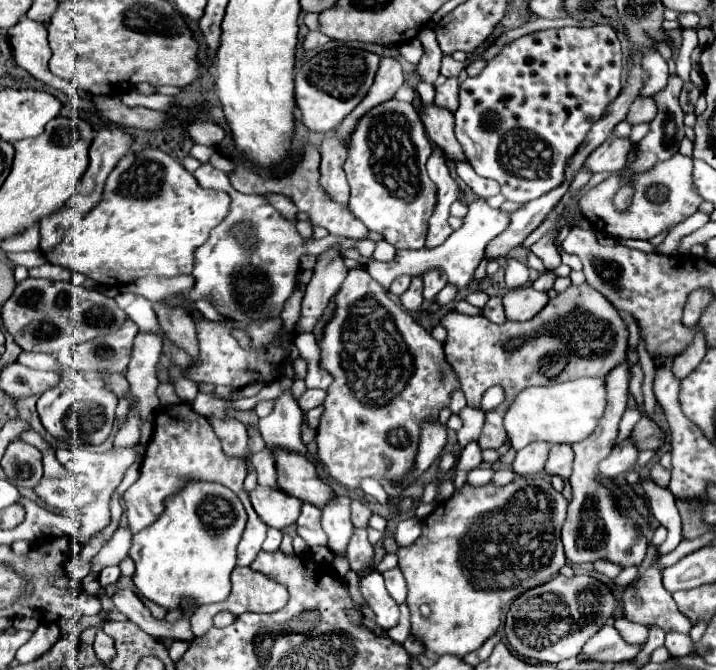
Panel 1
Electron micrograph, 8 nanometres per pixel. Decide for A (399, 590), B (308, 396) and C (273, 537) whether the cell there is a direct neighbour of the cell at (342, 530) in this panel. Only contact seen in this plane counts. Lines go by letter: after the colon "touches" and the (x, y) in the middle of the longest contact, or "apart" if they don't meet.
A: apart
B: apart
C: apart

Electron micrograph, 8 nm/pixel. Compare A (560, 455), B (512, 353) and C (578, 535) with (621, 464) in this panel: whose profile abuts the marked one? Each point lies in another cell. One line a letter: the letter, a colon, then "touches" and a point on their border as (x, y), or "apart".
A: apart
B: apart
C: touches (602, 459)

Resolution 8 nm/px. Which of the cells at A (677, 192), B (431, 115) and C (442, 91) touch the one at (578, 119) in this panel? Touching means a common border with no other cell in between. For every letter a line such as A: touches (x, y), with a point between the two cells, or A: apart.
A: apart
B: touches (457, 139)
C: touches (457, 97)

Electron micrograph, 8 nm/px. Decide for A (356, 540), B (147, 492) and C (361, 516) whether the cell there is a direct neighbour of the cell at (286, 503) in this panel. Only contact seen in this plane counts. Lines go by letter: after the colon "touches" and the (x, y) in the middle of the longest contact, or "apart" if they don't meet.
A: apart
B: touches (256, 511)
C: apart

